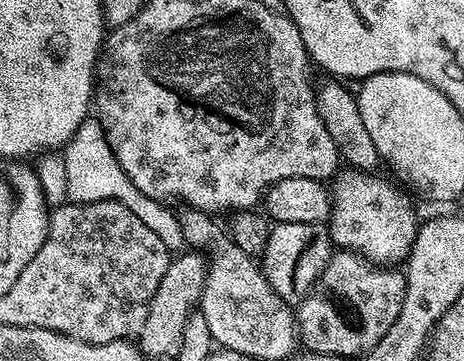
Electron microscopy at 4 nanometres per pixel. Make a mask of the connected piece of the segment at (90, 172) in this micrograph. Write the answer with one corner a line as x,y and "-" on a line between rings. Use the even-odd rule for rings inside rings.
88,118
83,121
77,131
71,136
68,144
64,145
62,151
65,162
65,172
68,177
67,200
76,203
87,203
89,201
117,200
137,214
137,218
153,233
161,238
168,248
168,251
180,251
185,245
184,232
181,230
178,215
171,212
164,203
149,198
141,193
137,186
129,180
125,170
121,169
116,156
112,152
107,139
104,136
104,129
98,119

